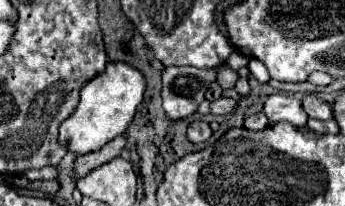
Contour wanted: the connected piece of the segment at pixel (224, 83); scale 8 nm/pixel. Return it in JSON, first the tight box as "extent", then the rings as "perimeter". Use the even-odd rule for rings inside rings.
{"extent":[218,65,238,89],"perimeter":[[[226,65],[222,67],[218,67],[220,69],[220,73],[218,73],[218,83],[220,83],[220,87],[222,89],[232,89],[234,85],[236,85],[236,81],[238,81],[238,73],[236,71],[232,71],[232,69],[228,69]]]}

